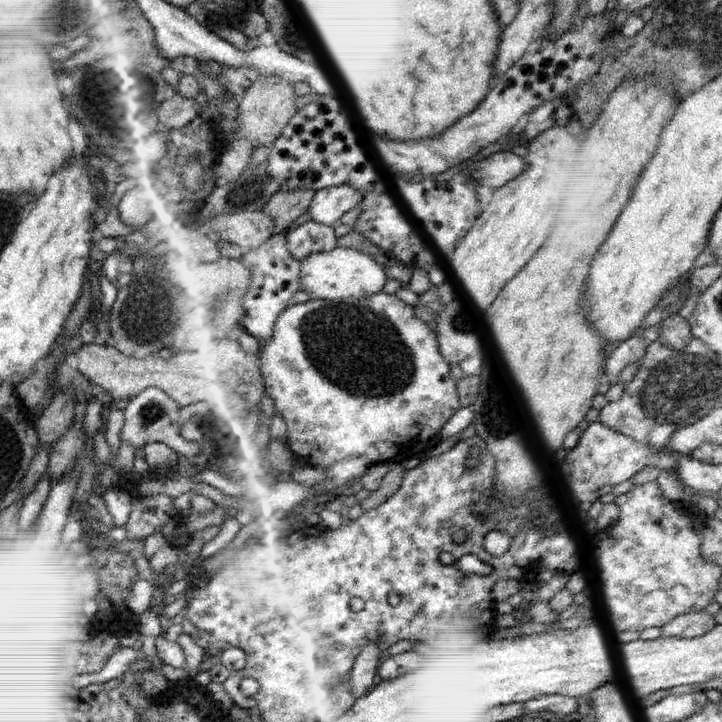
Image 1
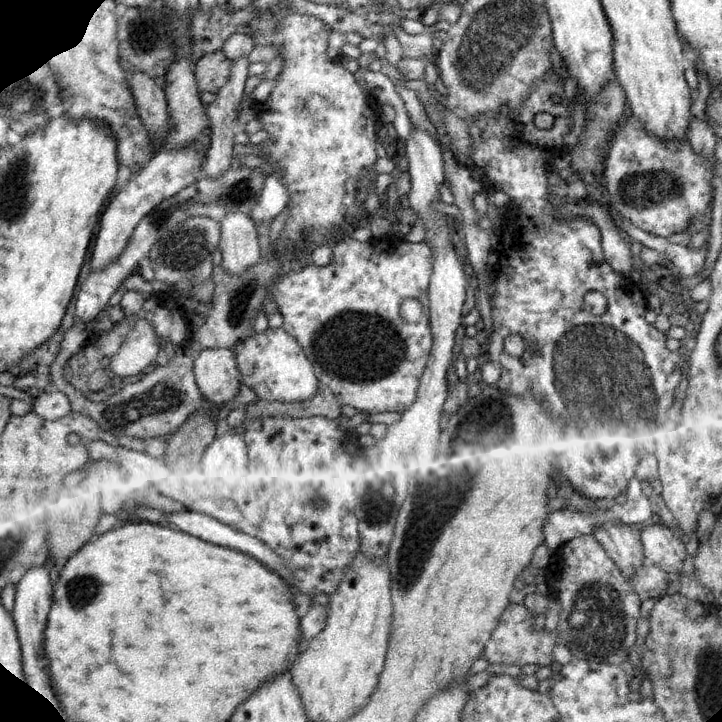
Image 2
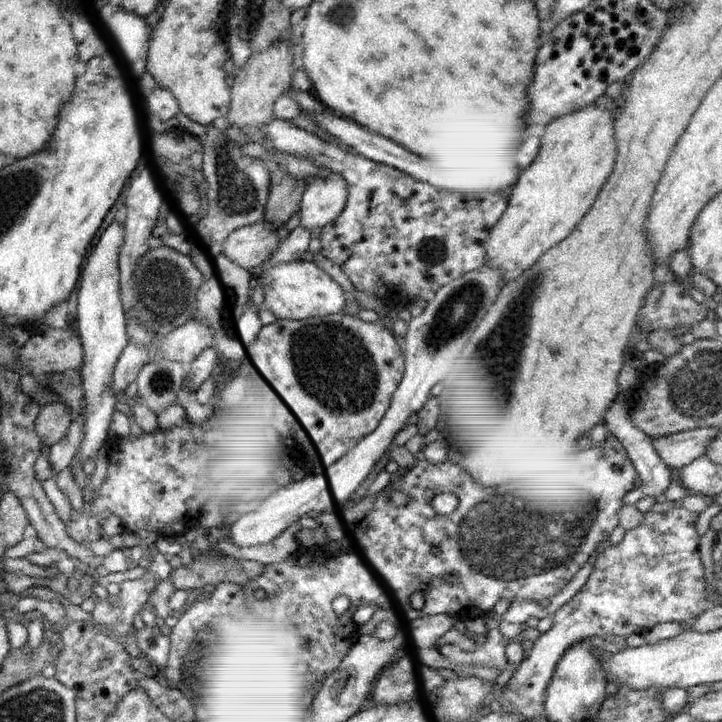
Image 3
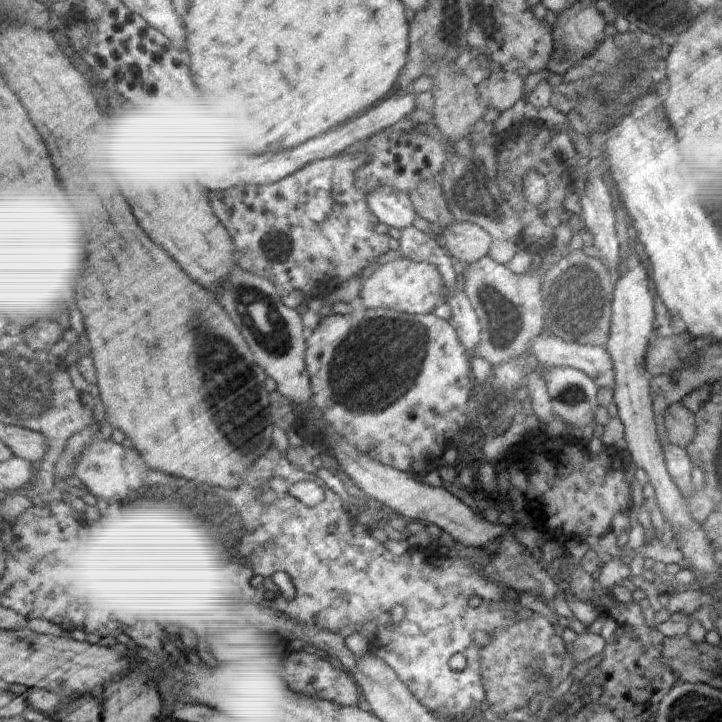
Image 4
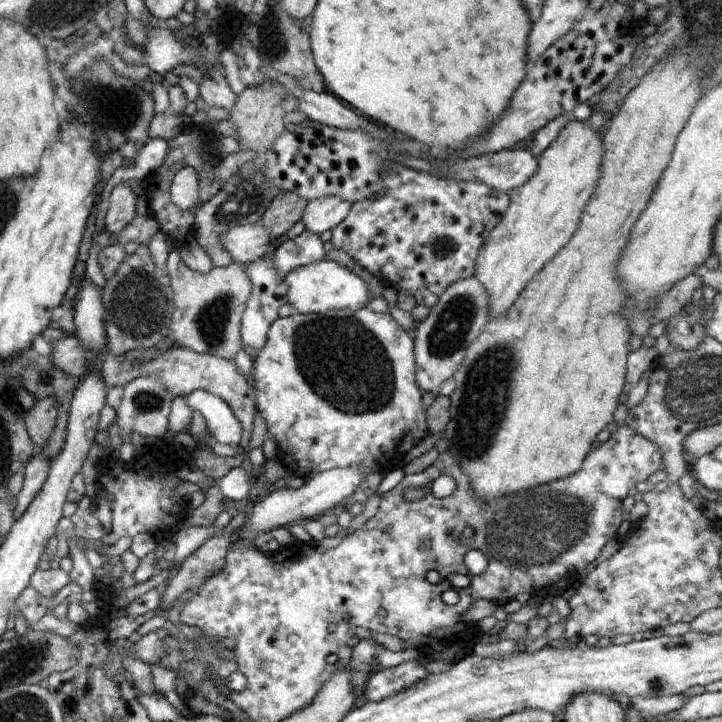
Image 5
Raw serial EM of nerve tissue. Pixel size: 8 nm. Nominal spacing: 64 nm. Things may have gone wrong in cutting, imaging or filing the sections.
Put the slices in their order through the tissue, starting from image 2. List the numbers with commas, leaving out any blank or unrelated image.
2, 3, 4, 5, 1

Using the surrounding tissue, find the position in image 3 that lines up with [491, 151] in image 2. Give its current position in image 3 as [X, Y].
[296, 584]

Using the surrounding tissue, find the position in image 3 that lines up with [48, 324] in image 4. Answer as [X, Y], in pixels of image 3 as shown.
[665, 328]

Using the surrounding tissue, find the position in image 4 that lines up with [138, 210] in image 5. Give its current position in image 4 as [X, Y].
[583, 210]

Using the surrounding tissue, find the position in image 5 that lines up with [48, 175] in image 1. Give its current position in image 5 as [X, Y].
[36, 171]

